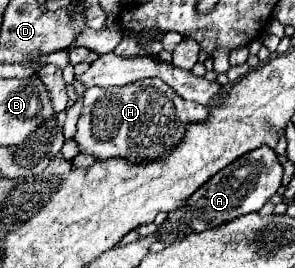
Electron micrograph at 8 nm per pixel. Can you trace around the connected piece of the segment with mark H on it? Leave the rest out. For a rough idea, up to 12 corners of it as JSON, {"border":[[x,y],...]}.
{"border":[[161,78],[87,88],[75,140],[155,160],[207,108]]}

